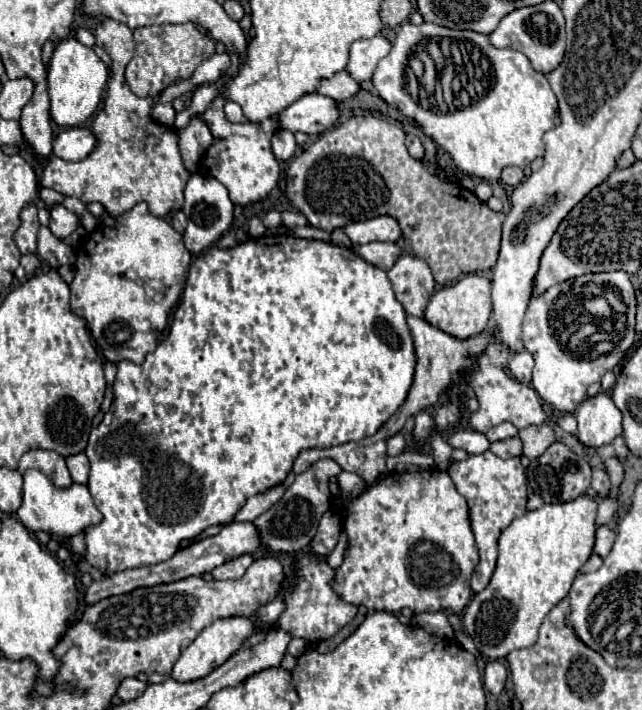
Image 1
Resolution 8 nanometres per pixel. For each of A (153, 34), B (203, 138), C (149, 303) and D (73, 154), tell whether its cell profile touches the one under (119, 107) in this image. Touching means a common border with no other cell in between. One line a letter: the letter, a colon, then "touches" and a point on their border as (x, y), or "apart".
A: touches (124, 72)
B: touches (180, 152)
C: touches (147, 208)
D: touches (87, 155)

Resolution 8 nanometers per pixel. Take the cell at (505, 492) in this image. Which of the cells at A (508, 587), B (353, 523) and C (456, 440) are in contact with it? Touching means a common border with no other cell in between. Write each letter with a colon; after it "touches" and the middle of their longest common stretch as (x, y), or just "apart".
A: touches (498, 552)
B: touches (470, 525)
C: touches (480, 453)

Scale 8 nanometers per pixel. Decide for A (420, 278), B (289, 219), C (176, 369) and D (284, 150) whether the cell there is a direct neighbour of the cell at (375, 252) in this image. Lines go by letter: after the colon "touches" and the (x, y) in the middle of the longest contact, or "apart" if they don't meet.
A: touches (396, 260)
B: apart
C: touches (367, 261)
D: apart

